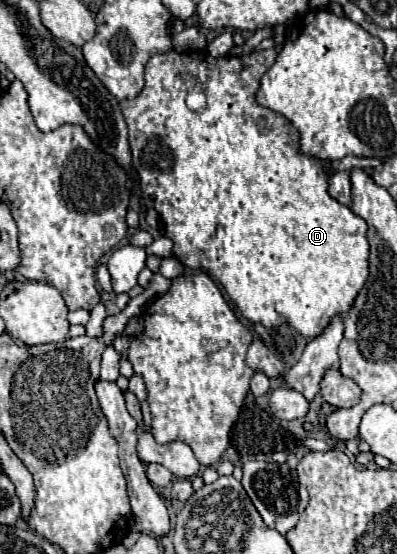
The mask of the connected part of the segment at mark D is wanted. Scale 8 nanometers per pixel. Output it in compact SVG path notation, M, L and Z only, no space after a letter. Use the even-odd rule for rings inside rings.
M282 44L270 48L270 50L256 50L248 56L226 56L226 58L212 58L206 50L200 52L168 52L168 54L156 54L146 64L146 86L144 90L132 98L122 100L120 108L128 126L128 142L130 142L130 154L132 154L132 166L136 168L140 176L140 188L147 208L153 208L158 212L166 236L174 242L174 256L188 268L206 272L214 276L232 302L236 304L238 312L250 320L258 322L266 328L274 328L280 324L290 324L298 334L306 338L316 338L322 334L322 330L330 324L330 320L340 314L344 316L350 306L354 304L354 298L362 290L366 278L368 278L368 238L366 238L366 222L356 216L348 206L336 202L328 194L328 174L322 170L316 158L306 156L300 152L300 134L298 130L280 114L258 106L256 92L260 86L262 74L274 64L274 58L278 56L278 50Z

